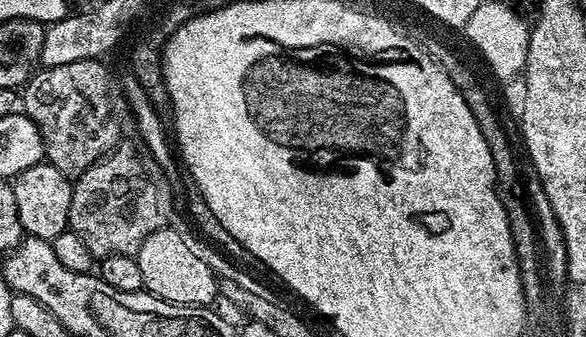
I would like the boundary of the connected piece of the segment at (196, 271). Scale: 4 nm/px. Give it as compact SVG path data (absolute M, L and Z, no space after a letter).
M168 226L149 234L141 242L137 259L141 266L141 278L146 291L152 296L174 304L193 304L196 306L214 305L217 300L217 275L195 253L195 248L175 229Z

